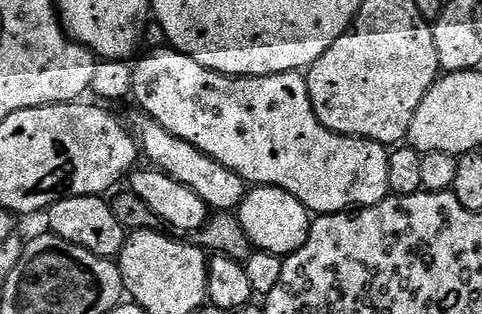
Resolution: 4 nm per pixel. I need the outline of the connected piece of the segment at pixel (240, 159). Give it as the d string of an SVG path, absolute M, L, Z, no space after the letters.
M152 48L145 58L137 57L135 59L132 71L134 72L134 88L132 89L132 98L137 102L139 109L151 116L154 121L170 136L178 136L178 140L186 140L194 148L198 148L206 156L210 156L218 164L230 168L242 180L252 186L273 186L282 188L290 192L302 205L313 215L322 214L343 214L351 211L353 208L363 208L378 204L382 199L389 197L388 188L388 155L389 151L380 142L367 142L365 138L347 138L345 134L335 134L333 130L326 129L318 120L318 116L312 107L312 101L308 95L308 79L303 73L293 72L290 74L271 74L261 78L233 78L231 74L219 74L210 68L202 68L198 60L190 60L182 52L171 48Z

